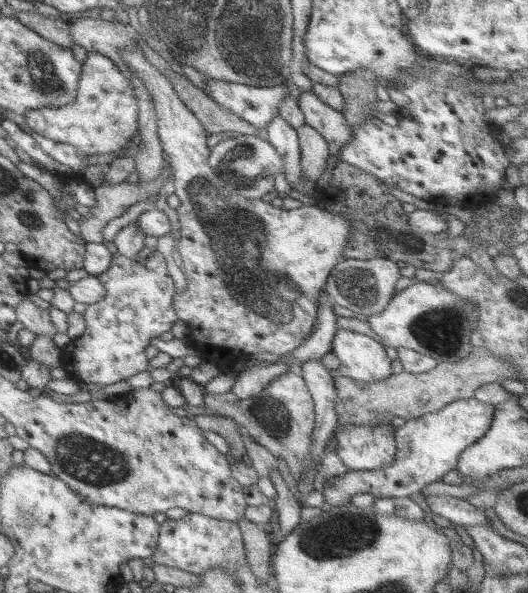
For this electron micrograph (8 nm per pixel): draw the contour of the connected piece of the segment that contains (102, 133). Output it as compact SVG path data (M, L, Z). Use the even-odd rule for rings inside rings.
M89 51L86 53L85 59L80 65L80 74L74 100L62 106L40 107L26 111L24 122L33 133L36 133L41 138L70 145L83 155L115 153L113 157L117 158L117 153L128 147L130 140L137 136L137 114L137 98L133 93L132 87L119 72L117 66L111 62L111 59L101 55L99 52Z

